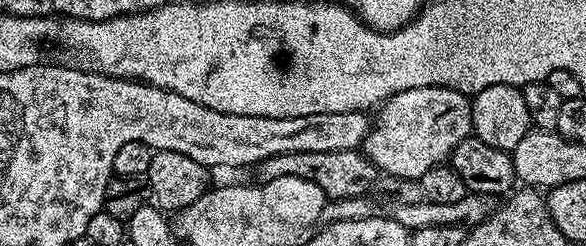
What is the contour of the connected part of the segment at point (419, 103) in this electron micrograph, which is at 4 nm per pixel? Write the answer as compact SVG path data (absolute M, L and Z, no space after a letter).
M434 85L401 91L378 106L362 152L380 174L417 179L429 167L444 164L461 139L472 136L471 103L466 93Z

